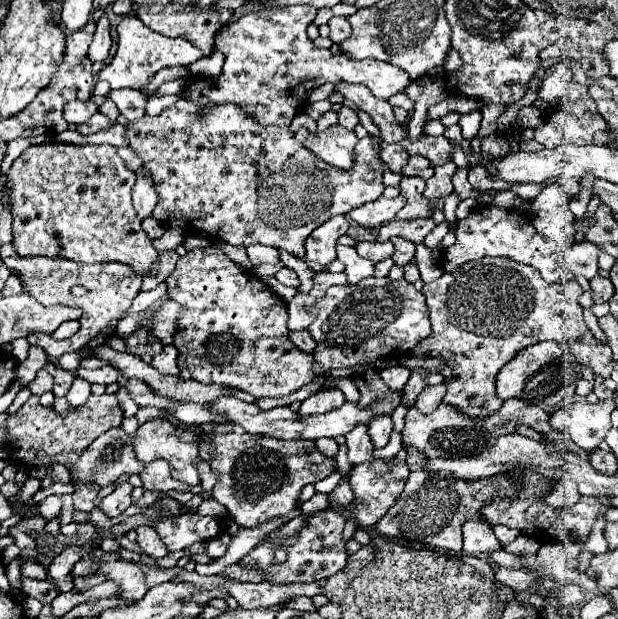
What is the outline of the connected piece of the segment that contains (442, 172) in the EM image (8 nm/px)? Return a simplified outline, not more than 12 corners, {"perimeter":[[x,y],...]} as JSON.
{"perimeter":[[453,161],[435,167],[425,181],[427,199],[451,195],[457,165]]}

